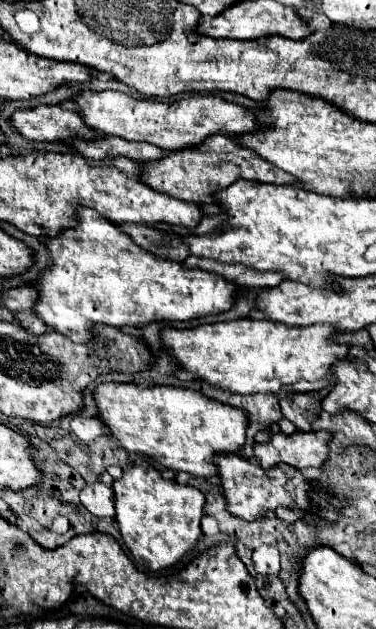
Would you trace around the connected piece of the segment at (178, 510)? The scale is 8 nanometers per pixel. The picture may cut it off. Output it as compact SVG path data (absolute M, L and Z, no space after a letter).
M149 462L131 464L123 476L113 482L115 492L115 520L125 546L131 550L135 562L151 572L173 566L199 540L201 516L205 496L193 486L181 486L175 480L165 480Z

